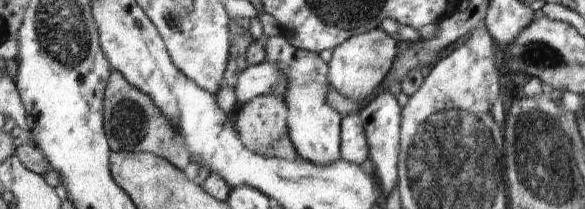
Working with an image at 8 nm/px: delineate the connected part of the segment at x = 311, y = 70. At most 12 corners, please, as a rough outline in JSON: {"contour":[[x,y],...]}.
{"contour":[[282,35],[263,39],[286,78],[300,158],[340,158],[343,115],[328,102],[328,64]]}

